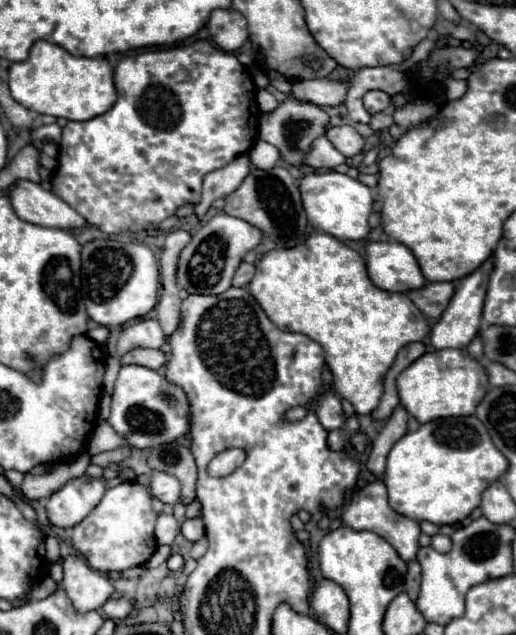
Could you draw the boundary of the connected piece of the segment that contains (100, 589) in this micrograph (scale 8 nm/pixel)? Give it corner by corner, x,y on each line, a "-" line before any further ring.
68,555
62,559
62,567
62,587
78,613
100,609
110,599
114,591
112,581
106,575
94,571
84,561
84,557

